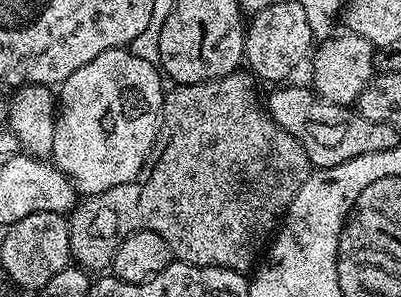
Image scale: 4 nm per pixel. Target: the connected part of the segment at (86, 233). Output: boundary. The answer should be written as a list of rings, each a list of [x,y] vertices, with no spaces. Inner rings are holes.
[[[238,71],[228,73],[226,77],[216,77],[194,85],[176,84],[173,90],[166,92],[161,103],[161,120],[157,123],[157,138],[137,178],[127,183],[119,183],[119,187],[111,187],[102,193],[86,196],[84,200],[74,205],[68,214],[72,260],[82,269],[108,270],[113,264],[113,256],[119,243],[123,243],[123,239],[127,239],[127,235],[131,235],[135,231],[155,231],[155,235],[159,235],[166,241],[167,247],[171,247],[176,260],[185,261],[188,265],[223,267],[224,269],[233,269],[237,273],[248,274],[258,264],[257,256],[260,253],[262,256],[263,250],[270,244],[275,230],[280,226],[285,214],[289,212],[289,205],[295,199],[299,187],[303,187],[303,183],[309,178],[311,172],[307,151],[303,151],[303,147],[299,143],[299,139],[295,139],[295,135],[283,131],[283,127],[279,127],[279,123],[275,123],[275,119],[271,119],[262,98],[261,101],[257,98],[256,87],[258,88],[254,78],[248,72]]]

